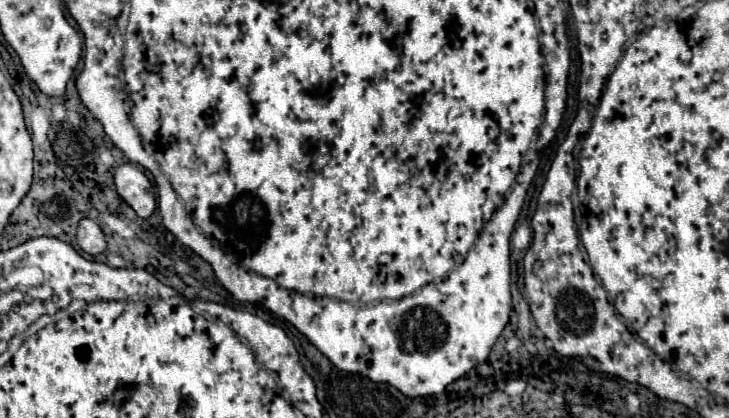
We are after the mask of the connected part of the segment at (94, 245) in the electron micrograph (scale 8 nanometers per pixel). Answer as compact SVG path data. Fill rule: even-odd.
M82 218L82 220L80 220L76 238L78 238L78 246L80 246L86 254L96 256L96 254L100 254L100 252L106 248L104 232L102 232L100 226L96 224L96 220L92 220L92 218Z

